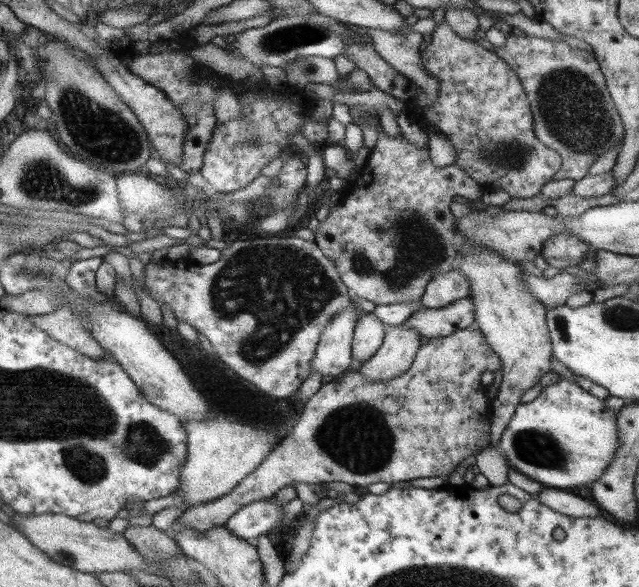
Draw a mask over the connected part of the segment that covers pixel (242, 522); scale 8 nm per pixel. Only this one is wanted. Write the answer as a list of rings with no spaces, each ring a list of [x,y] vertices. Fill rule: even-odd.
[[[272,498],[254,501],[234,513],[223,525],[239,538],[254,542],[259,535],[268,534],[280,525],[284,507]]]

